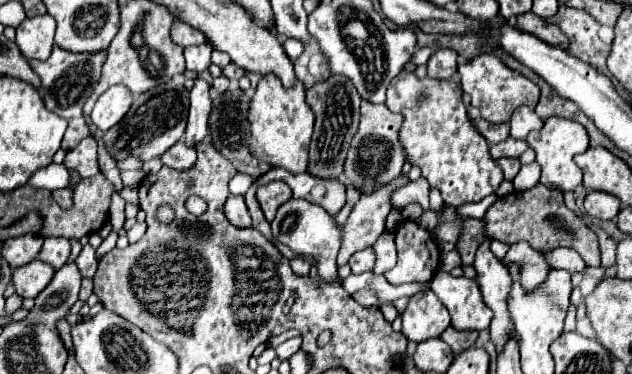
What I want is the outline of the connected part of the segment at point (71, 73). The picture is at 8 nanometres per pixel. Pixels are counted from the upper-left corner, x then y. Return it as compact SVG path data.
M54 45L52 55L46 61L30 61L32 69L42 79L42 99L46 103L46 109L56 113L58 117L68 121L68 129L62 139L64 149L74 149L84 137L90 137L90 127L86 125L86 119L82 117L82 107L86 99L90 97L92 89L98 83L98 77L102 75L102 65L106 61L106 51L102 53L70 53L58 45Z

